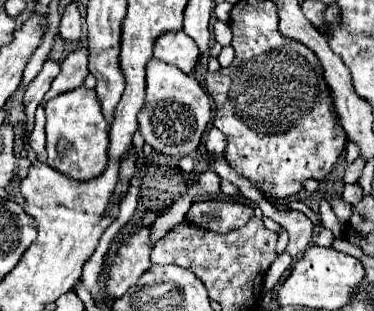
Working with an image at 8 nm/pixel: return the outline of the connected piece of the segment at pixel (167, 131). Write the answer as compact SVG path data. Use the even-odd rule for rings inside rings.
M152 58L146 66L146 102L138 114L146 144L166 156L188 156L198 150L200 138L212 118L212 102L196 78Z

